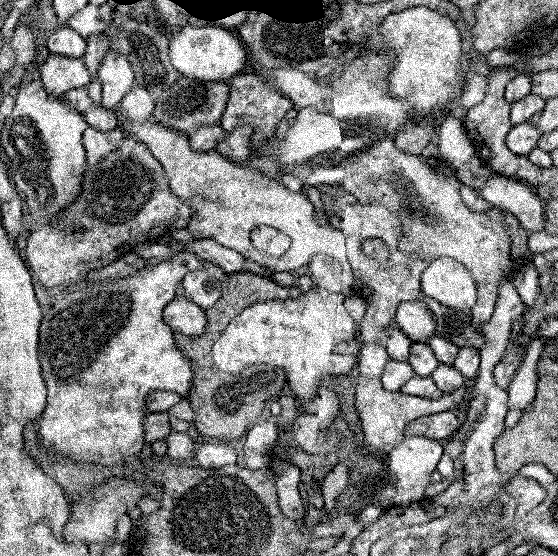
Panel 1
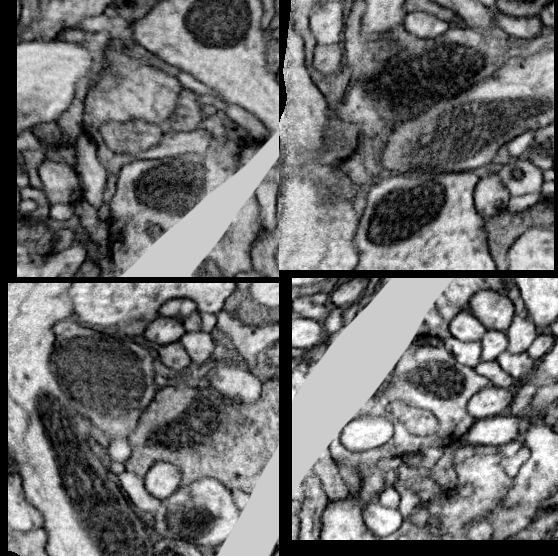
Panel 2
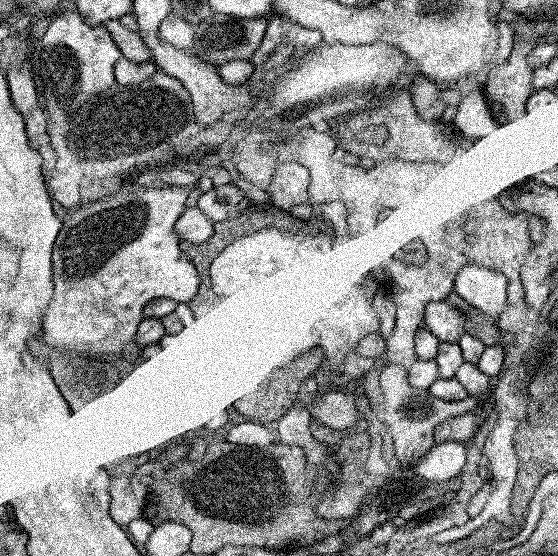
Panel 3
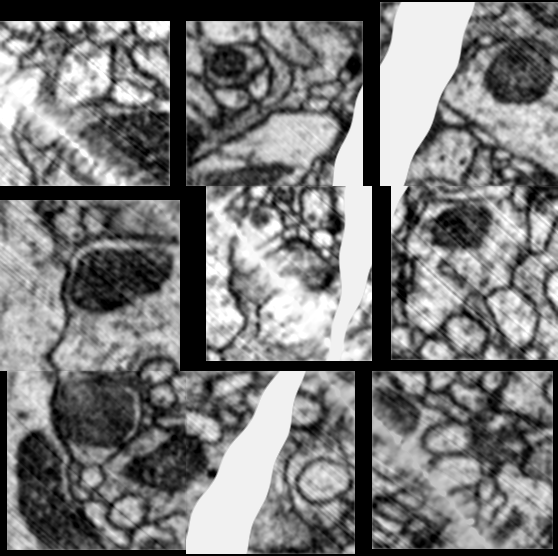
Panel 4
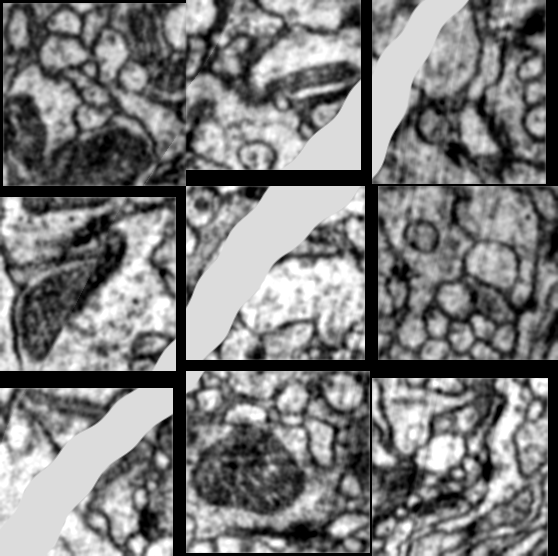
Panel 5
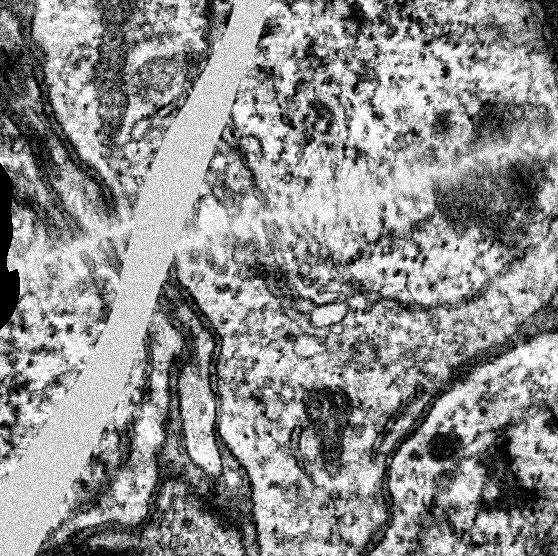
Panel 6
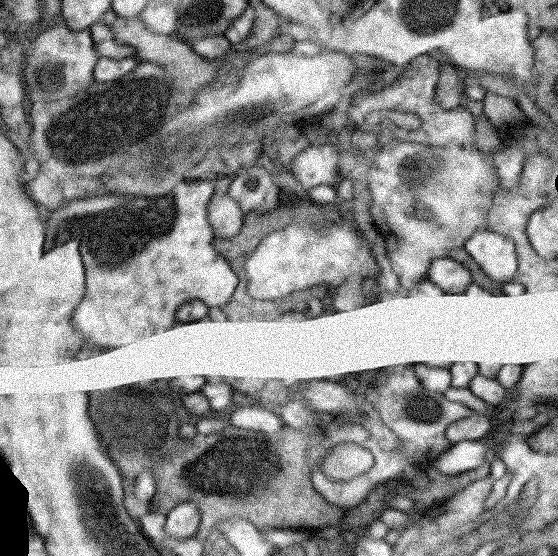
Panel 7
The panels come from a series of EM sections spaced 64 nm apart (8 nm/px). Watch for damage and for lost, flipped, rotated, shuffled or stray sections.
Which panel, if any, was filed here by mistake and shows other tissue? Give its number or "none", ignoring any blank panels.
6

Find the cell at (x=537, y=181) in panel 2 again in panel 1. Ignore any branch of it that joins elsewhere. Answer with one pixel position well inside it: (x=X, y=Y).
(x=202, y=289)

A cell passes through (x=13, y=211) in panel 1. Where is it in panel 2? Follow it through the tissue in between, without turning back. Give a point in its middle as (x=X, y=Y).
(x=325, y=58)

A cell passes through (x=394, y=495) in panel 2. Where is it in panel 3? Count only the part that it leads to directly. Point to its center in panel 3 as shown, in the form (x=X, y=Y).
(x=360, y=549)

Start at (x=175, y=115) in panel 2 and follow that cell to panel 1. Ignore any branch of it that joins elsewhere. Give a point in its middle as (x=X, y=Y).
(x=411, y=140)

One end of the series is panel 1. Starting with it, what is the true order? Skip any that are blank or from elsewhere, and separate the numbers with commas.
1, 5, 3, 7, 4, 2

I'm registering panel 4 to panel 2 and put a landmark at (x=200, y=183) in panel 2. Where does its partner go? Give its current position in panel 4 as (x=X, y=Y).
(x=495, y=225)

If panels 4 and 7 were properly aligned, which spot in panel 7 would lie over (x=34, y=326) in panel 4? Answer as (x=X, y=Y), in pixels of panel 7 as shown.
(x=54, y=286)

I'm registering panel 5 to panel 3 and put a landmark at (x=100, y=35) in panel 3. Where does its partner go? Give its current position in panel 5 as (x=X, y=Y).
(x=61, y=84)

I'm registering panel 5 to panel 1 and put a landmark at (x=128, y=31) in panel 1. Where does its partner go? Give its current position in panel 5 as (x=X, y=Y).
(x=125, y=9)

